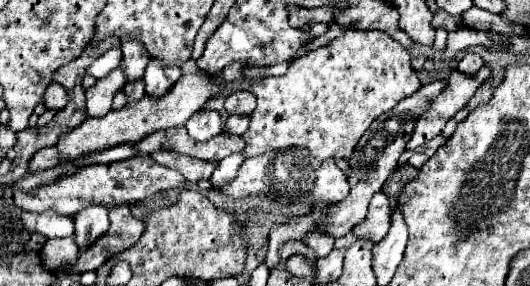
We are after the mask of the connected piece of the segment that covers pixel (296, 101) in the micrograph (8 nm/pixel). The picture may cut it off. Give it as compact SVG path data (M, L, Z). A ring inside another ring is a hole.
M346 30L330 44L320 46L318 50L310 50L304 56L296 58L296 62L288 66L288 72L284 76L252 78L248 82L248 90L256 96L256 110L250 114L250 126L242 136L246 140L246 148L244 152L228 156L222 162L218 162L210 182L212 186L222 186L232 176L236 176L244 158L258 156L270 150L290 148L290 146L306 148L314 158L320 160L332 158L340 166L340 170L348 174L351 169L348 162L352 158L352 150L356 148L356 142L362 138L368 126L374 122L374 118L392 110L392 106L412 96L420 86L422 84L418 80L418 74L410 64L410 54L396 40L392 40L388 34L382 32Z

